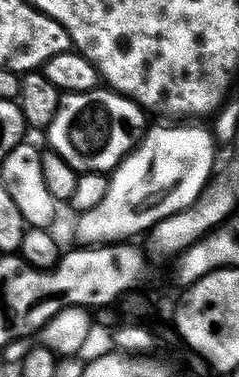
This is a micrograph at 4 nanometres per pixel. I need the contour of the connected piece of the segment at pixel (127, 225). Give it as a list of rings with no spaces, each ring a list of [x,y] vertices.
[[[163,124],[148,129],[142,142],[135,147],[135,151],[120,164],[110,175],[111,183],[109,192],[97,208],[78,215],[75,222],[75,238],[80,247],[94,248],[97,246],[109,246],[123,244],[128,240],[135,240],[138,234],[146,235],[161,220],[165,220],[174,214],[180,214],[188,210],[200,196],[203,189],[211,181],[215,170],[215,146],[217,138],[214,133],[202,130],[199,124]]]

